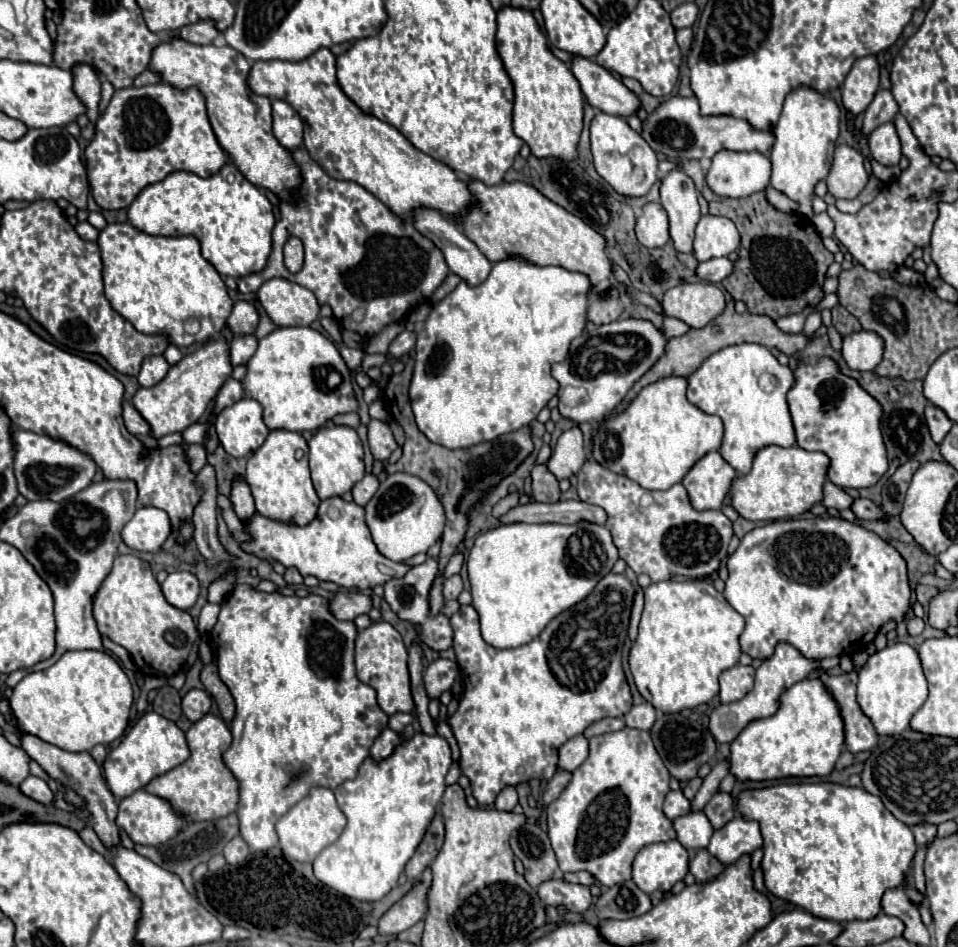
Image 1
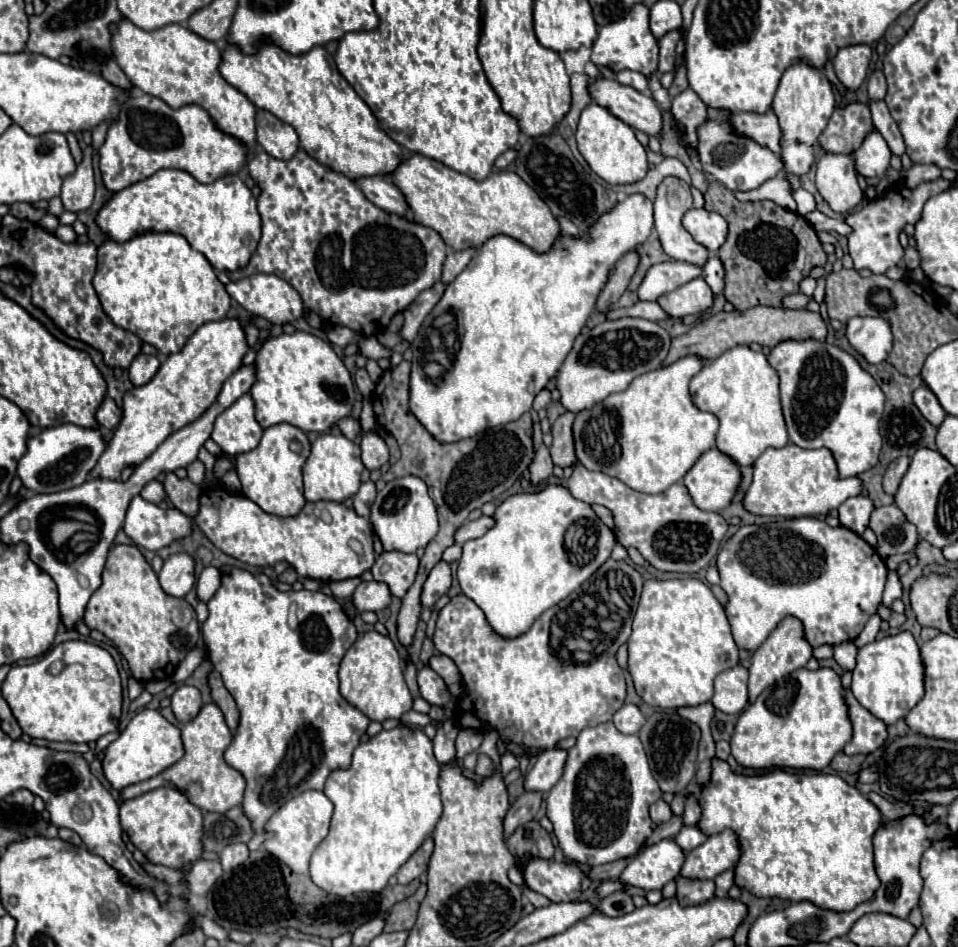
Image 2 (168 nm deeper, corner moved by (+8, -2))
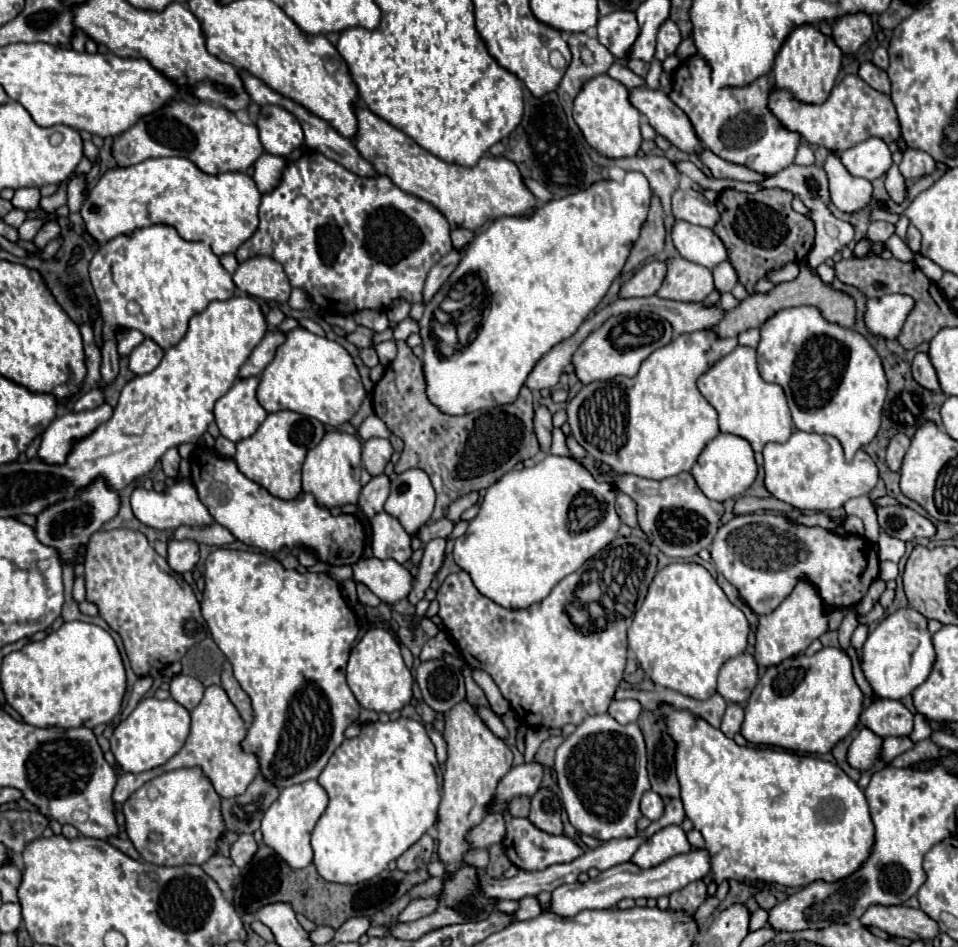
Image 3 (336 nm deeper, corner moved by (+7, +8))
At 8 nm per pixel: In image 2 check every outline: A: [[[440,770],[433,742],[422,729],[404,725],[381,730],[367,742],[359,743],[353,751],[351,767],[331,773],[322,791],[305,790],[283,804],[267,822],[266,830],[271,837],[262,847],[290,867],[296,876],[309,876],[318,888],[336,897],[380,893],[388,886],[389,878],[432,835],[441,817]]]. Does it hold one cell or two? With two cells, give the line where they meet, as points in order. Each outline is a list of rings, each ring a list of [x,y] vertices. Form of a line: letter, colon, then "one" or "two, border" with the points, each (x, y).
A: two, border (322, 790), (332, 803), (333, 811), (328, 833), (310, 856), (309, 875)

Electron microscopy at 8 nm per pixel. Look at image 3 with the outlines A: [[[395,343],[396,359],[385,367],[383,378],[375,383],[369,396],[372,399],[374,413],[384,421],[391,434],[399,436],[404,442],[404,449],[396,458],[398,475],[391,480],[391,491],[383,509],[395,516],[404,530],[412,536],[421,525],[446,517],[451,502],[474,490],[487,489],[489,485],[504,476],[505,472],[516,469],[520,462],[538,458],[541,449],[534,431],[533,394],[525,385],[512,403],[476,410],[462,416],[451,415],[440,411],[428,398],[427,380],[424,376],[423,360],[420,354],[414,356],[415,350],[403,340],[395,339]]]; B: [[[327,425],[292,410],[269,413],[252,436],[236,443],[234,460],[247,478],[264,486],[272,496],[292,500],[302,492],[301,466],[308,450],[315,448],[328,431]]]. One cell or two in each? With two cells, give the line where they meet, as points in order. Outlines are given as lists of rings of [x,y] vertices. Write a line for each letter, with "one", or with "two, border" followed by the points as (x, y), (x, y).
A: two, border (398, 474), (406, 469), (419, 468), (428, 477), (434, 491), (431, 520)
B: one

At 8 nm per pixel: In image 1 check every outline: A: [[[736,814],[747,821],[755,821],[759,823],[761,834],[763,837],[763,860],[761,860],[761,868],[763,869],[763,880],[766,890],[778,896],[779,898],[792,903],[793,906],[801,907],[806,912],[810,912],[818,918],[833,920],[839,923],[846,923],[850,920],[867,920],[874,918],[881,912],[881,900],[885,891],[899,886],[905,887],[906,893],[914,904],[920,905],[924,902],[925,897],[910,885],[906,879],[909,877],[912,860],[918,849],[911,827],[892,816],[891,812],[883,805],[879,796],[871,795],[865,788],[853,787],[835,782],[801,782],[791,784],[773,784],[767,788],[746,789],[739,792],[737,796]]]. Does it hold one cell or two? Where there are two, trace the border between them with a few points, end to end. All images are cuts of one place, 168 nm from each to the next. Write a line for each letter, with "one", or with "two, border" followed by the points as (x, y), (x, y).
A: one

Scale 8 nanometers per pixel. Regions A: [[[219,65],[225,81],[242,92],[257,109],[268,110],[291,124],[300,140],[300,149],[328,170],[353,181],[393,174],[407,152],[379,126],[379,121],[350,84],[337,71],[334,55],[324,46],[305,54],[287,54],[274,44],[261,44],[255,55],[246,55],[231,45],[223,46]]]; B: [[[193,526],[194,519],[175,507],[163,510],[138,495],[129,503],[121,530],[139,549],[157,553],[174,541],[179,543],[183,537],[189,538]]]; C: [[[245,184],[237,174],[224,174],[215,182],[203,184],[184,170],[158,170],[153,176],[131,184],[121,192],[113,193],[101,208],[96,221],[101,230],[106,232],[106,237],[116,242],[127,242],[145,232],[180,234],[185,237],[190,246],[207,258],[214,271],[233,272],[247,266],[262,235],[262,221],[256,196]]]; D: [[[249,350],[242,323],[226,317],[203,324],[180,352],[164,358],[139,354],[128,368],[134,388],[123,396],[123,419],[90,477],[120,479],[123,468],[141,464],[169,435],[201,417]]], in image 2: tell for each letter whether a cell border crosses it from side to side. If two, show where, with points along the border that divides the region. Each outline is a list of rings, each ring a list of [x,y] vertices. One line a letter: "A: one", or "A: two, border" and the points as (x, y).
A: one
B: one
C: one
D: two, border (161, 358), (158, 370), (150, 380), (134, 387)

